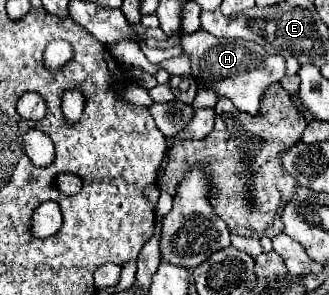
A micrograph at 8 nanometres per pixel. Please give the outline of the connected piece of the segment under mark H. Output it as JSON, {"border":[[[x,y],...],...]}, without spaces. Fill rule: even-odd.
{"border":[[[199,29],[191,35],[183,35],[181,45],[191,59],[193,77],[197,83],[215,89],[217,95],[229,97],[239,111],[245,111],[249,115],[259,113],[265,89],[273,83],[279,83],[287,73],[285,59],[281,55],[269,55],[265,49],[261,49],[261,45],[253,41],[217,39],[205,29]]]}

